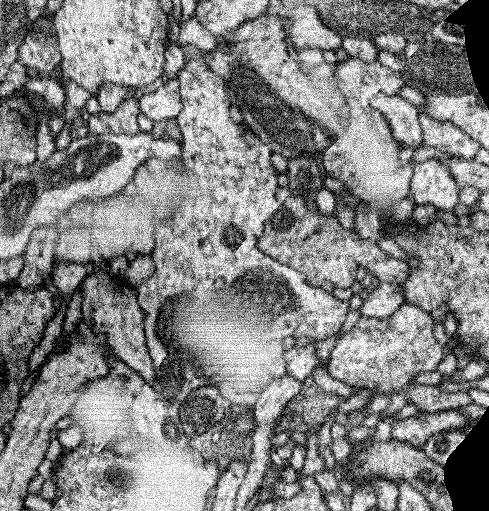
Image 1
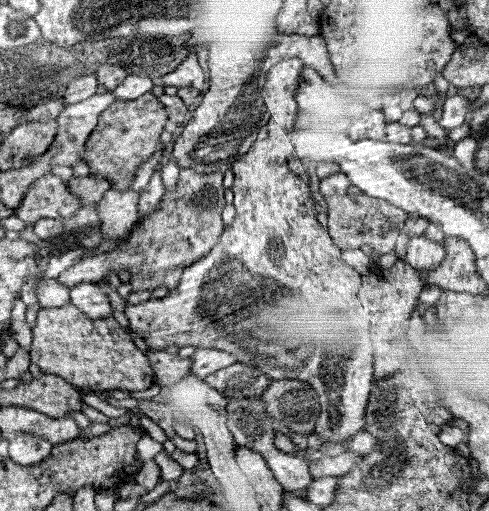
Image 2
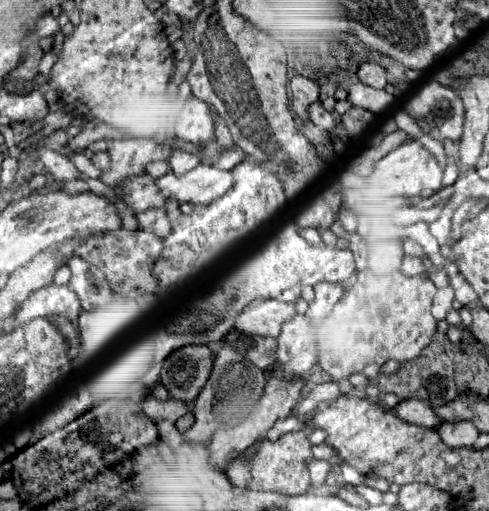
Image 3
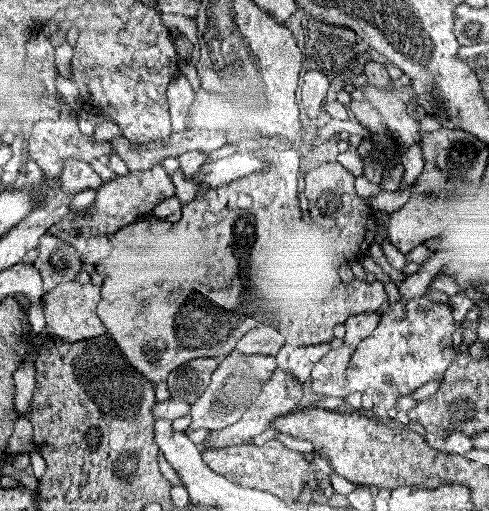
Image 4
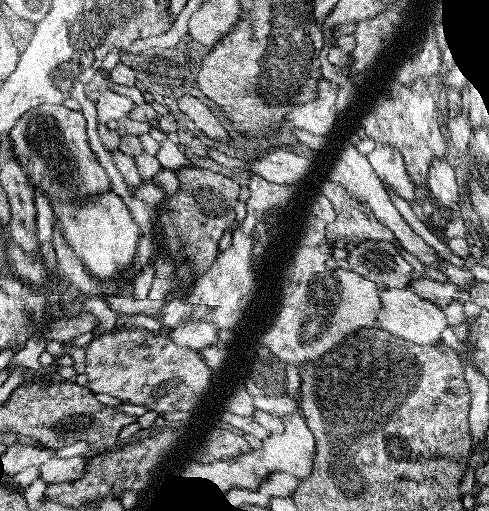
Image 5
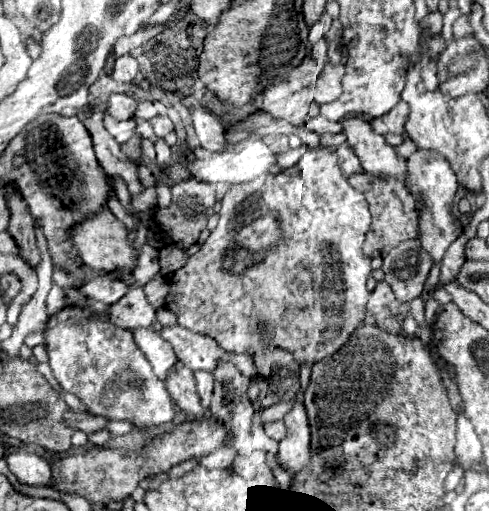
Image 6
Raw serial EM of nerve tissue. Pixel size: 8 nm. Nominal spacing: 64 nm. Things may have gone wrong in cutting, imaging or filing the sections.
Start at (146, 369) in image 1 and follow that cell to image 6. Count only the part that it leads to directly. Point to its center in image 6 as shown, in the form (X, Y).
(384, 305)

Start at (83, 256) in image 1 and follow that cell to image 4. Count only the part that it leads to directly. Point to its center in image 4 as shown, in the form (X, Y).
(20, 279)

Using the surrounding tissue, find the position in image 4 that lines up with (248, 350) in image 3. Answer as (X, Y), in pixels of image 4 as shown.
(250, 364)

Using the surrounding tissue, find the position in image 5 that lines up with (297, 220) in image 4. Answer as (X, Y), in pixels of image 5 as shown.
(252, 219)

